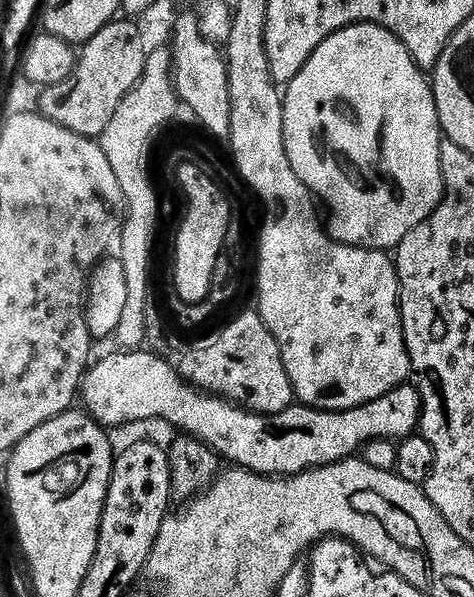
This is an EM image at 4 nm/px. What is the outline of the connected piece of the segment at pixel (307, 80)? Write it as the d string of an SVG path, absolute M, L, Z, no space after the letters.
M363 21L354 23L346 29L338 29L329 36L320 47L307 59L305 66L297 72L293 80L288 82L284 90L285 110L283 111L283 131L289 158L304 181L318 198L325 200L325 205L337 217L345 221L354 221L369 237L386 237L392 243L399 243L419 223L423 223L431 216L437 204L445 196L445 168L442 165L441 146L443 144L443 130L441 116L437 110L437 99L433 94L433 86L426 70L418 64L416 58L409 61L409 149L403 154L405 161L405 181L397 181L397 159L399 152L393 148L393 53L405 53L409 50L405 42L393 31L381 23Z

